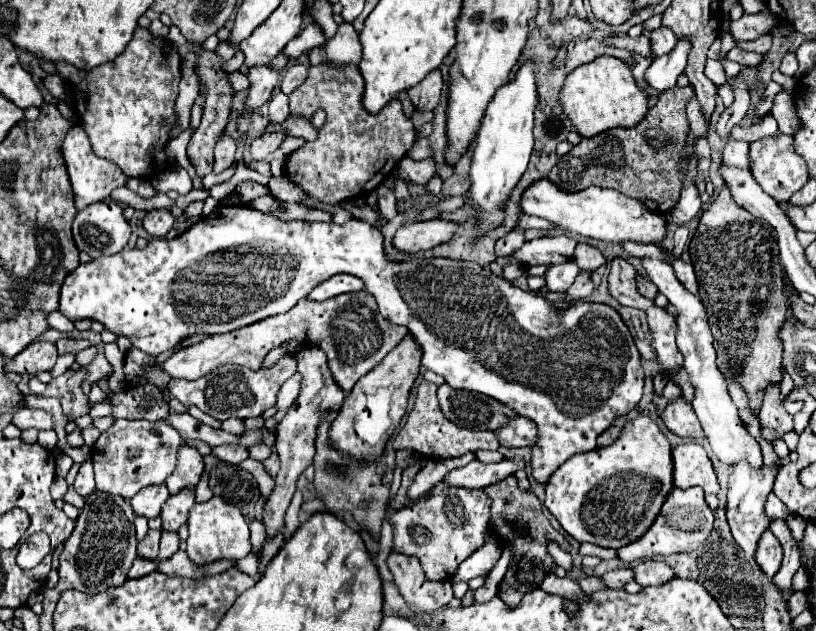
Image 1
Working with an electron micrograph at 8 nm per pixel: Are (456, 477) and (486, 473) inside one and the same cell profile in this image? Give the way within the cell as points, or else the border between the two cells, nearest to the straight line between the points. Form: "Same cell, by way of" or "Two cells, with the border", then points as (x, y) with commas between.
Same cell, by way of (472, 480)

